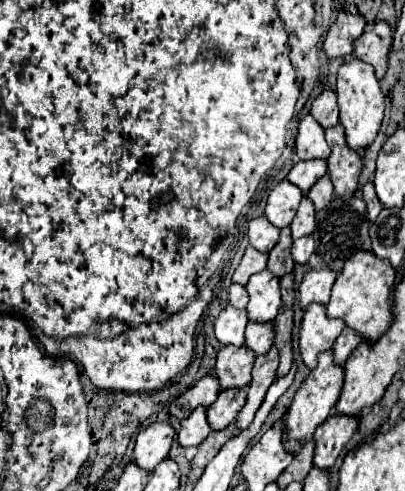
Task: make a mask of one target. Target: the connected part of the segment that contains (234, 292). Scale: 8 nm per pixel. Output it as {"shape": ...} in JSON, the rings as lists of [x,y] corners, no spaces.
{"shape":[[[230,285],[228,293],[230,293],[228,303],[230,303],[232,307],[236,307],[236,309],[244,309],[244,305],[248,303],[248,301],[246,301],[246,297],[248,297],[246,287],[242,287],[242,285]]]}

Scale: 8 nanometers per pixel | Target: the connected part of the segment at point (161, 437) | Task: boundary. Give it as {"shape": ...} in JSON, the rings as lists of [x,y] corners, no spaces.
{"shape":[[[170,421],[156,423],[146,429],[142,429],[136,437],[134,455],[132,461],[136,467],[144,469],[146,473],[152,473],[160,461],[166,459],[172,439],[174,439],[174,427]]]}

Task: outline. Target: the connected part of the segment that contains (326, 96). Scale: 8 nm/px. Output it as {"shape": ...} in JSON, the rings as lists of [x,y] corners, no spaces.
{"shape":[[[324,89],[312,103],[310,115],[324,127],[334,127],[338,123],[338,109],[336,109],[336,93]]]}

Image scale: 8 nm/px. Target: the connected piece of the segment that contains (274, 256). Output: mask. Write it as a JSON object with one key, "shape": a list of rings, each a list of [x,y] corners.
{"shape":[[[284,227],[280,231],[280,239],[276,243],[276,247],[268,253],[268,271],[272,271],[276,277],[284,277],[286,273],[292,273],[294,269],[294,261],[290,257],[290,245],[292,245],[292,237],[290,237],[290,227]]]}

